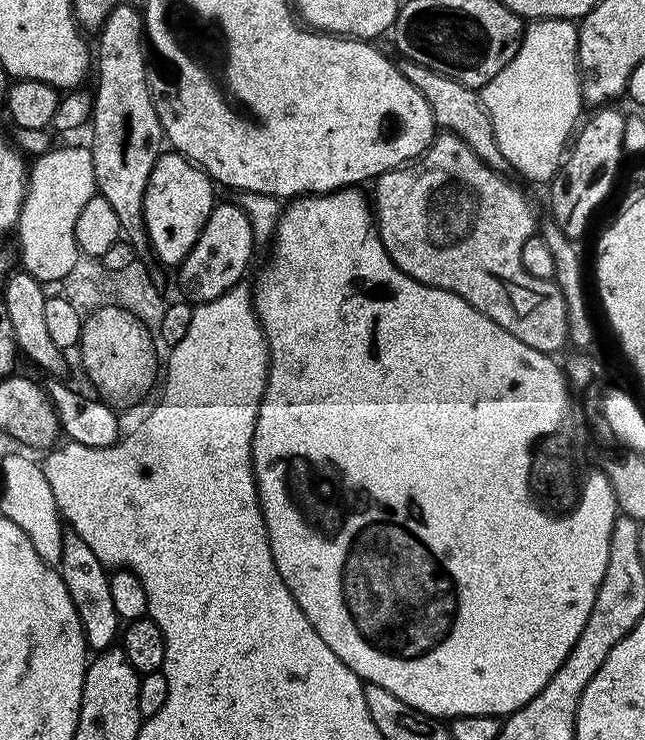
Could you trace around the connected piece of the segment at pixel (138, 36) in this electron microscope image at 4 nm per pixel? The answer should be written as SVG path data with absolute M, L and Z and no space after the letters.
M117 3L112 13L106 18L103 28L99 29L98 36L100 36L100 56L98 52L94 60L96 88L94 87L92 97L90 121L90 129L92 128L90 147L94 158L96 191L99 196L106 198L106 202L110 202L114 214L118 214L118 226L122 239L132 245L136 253L144 254L150 248L144 217L144 195L146 186L150 182L150 174L165 147L166 137L156 113L153 85L152 88L148 85L149 53L146 51L146 29L141 9L137 5L135 8L132 4Z

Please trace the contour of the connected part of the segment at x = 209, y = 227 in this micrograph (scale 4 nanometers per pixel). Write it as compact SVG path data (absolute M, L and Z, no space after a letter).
M217 203L206 218L206 226L202 226L202 234L198 234L198 242L194 242L190 254L178 266L181 290L196 304L226 294L243 281L240 279L252 260L252 247L257 244L256 230L243 207L239 203Z

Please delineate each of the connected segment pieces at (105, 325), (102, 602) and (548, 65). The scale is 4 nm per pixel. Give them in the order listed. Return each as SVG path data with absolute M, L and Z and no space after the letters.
M106 305L84 316L84 329L80 335L78 349L81 352L82 372L97 388L105 401L111 396L142 394L152 380L152 366L158 360L152 345L153 333L134 314L118 306Z
M71 530L65 531L61 538L58 571L76 607L76 613L84 631L84 640L89 649L93 653L98 653L113 647L122 632L122 619L114 608L109 569L105 568L102 562L98 562L94 550L90 550L90 546L86 546L86 542L82 542L82 538Z
M571 20L529 23L518 54L514 54L514 58L510 58L510 62L506 62L506 66L502 66L502 70L498 70L498 74L479 89L480 99L490 114L490 122L494 122L494 138L498 138L502 158L506 158L509 169L517 168L528 180L548 182L561 171L562 157L569 143L568 135L572 127L574 132L581 119L576 30L577 25Z

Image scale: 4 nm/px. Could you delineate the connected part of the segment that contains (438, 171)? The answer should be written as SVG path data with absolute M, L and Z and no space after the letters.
M444 132L433 139L424 155L417 156L415 160L399 168L392 168L389 172L384 172L376 177L374 181L374 187L376 187L376 200L374 196L376 228L380 231L382 246L386 246L386 254L390 254L392 261L410 278L414 278L431 288L441 288L447 292L453 292L455 296L477 308L486 318L490 318L498 326L502 326L502 330L506 330L510 334L514 334L514 338L526 342L526 346L530 346L539 352L556 354L556 351L563 344L567 345L569 343L566 302L562 298L562 290L557 284L552 280L534 278L534 274L526 274L526 270L522 266L522 246L526 243L526 238L530 238L537 231L536 212L528 205L523 190L518 185L511 184L507 180L508 178L505 173L495 172L490 166L486 166L486 162L482 162L482 158L478 158L478 154L474 154L474 150L470 150L470 146L466 146L466 142L462 142L462 138Z

